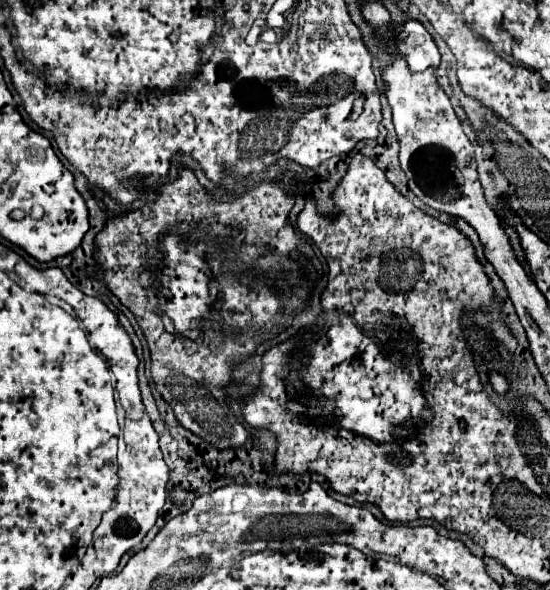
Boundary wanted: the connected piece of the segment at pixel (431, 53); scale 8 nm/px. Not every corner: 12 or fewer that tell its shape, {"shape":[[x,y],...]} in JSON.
{"shape":[[419,21],[401,27],[397,47],[411,71],[439,65],[437,45]]}

